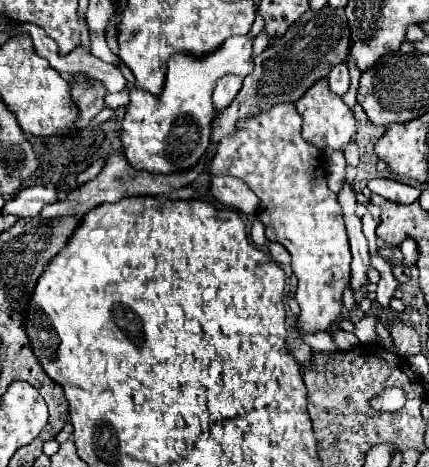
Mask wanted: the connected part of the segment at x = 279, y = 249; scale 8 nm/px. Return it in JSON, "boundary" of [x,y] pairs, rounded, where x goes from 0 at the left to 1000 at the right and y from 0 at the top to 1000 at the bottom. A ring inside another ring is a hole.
{"boundary":[[[629,518],[629,522],[625,522],[625,535],[629,535],[639,561],[648,561],[648,565],[676,565],[681,548],[676,548],[676,540],[671,540],[657,522],[639,522],[639,518]]]}

